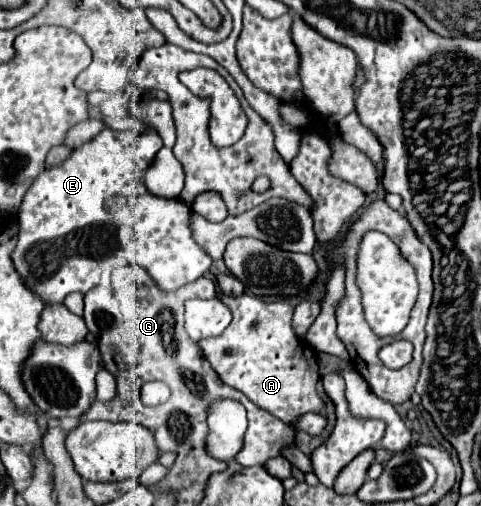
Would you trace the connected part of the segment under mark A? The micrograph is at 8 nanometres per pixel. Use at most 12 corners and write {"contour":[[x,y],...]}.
{"contour":[[226,296],[200,340],[224,384],[290,424],[324,408],[288,302]]}

